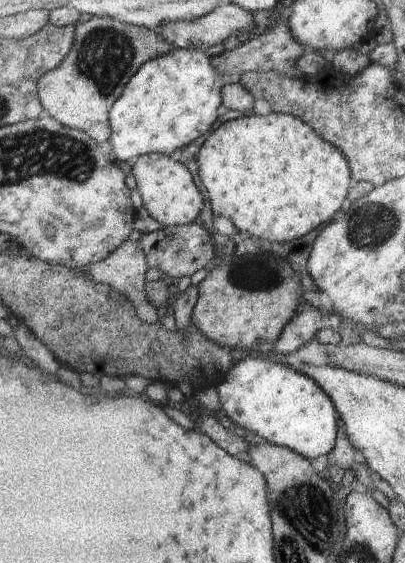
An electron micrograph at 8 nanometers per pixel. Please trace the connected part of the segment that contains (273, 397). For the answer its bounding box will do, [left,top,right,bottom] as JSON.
[215,354,340,459]

